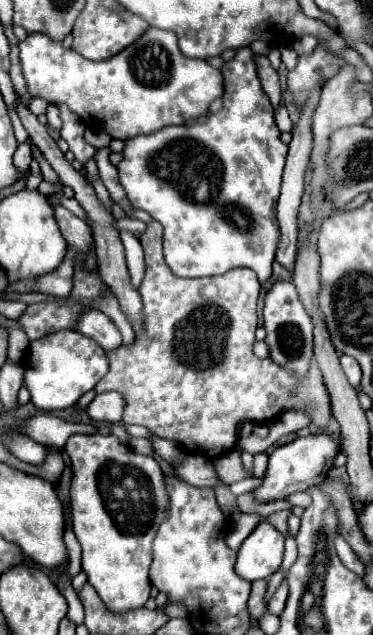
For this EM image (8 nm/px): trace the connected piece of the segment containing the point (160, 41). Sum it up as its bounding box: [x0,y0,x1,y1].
[18,26,224,140]

